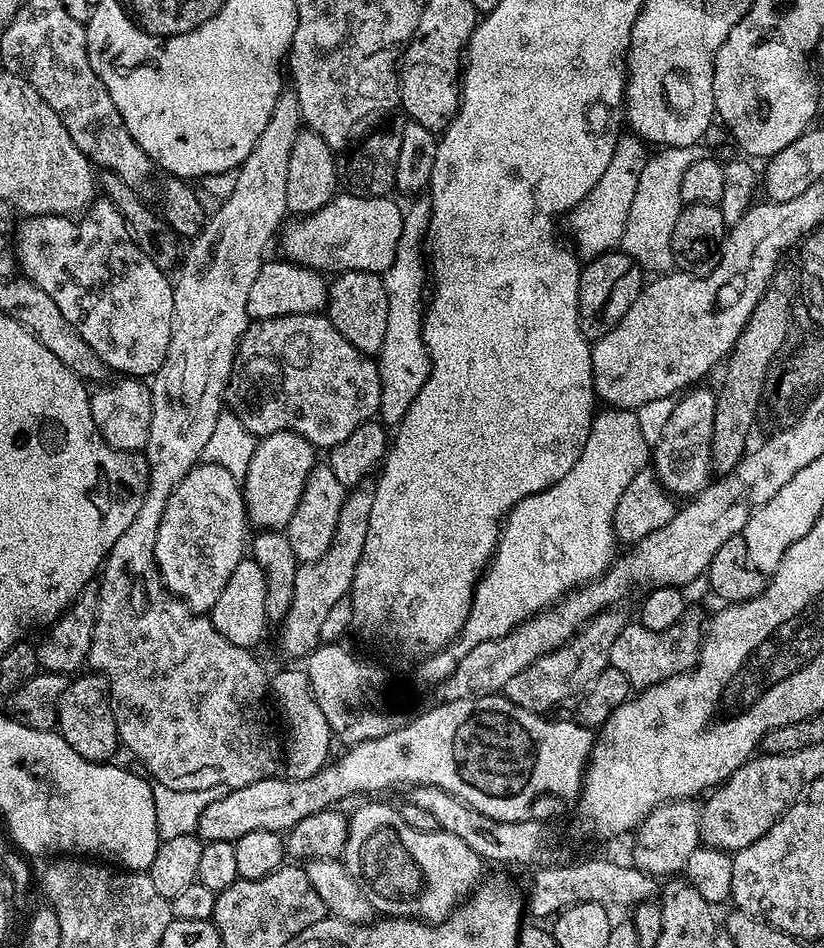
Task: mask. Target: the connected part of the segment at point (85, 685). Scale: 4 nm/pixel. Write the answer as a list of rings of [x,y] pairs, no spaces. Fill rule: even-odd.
[[[84,675],[69,679],[60,699],[56,722],[60,737],[70,742],[76,753],[82,754],[82,758],[86,758],[92,764],[103,764],[111,761],[115,757],[112,755],[115,754],[116,748],[121,747],[120,735],[112,713],[112,697],[108,695],[108,683],[104,676]]]

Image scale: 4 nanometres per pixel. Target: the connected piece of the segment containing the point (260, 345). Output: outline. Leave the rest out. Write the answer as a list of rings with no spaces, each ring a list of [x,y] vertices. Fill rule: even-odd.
[[[327,315],[279,316],[251,321],[242,334],[228,379],[226,408],[257,438],[289,431],[306,438],[313,448],[327,450],[350,438],[358,426],[369,423],[379,413],[381,394],[379,363],[350,346],[334,330]]]

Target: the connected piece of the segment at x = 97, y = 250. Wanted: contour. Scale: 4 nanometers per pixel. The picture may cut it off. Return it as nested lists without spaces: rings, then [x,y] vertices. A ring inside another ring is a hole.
[[[103,198],[93,199],[90,207],[79,218],[25,215],[21,220],[24,221],[21,222],[20,229],[18,229],[19,224],[15,229],[15,232],[17,232],[16,240],[14,239],[14,251],[16,263],[23,279],[30,281],[32,284],[37,284],[42,290],[46,290],[46,294],[50,294],[50,298],[54,298],[58,310],[62,310],[62,315],[70,322],[70,326],[74,326],[74,330],[78,330],[78,334],[82,334],[82,338],[86,338],[86,343],[89,344],[90,350],[94,350],[94,354],[98,354],[98,358],[102,358],[104,365],[113,373],[123,374],[128,378],[151,378],[155,376],[156,371],[160,369],[162,362],[166,358],[166,350],[170,346],[170,338],[172,337],[172,315],[174,314],[173,281],[165,269],[154,266],[154,262],[150,262],[150,258],[146,258],[144,251],[136,245],[132,237],[132,231],[128,228],[124,216],[118,214],[114,202]]]

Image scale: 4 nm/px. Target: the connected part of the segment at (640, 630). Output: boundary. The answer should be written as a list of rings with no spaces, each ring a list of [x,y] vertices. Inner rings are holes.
[[[691,618],[680,620],[670,630],[646,630],[639,622],[625,623],[622,634],[610,650],[610,666],[622,670],[633,689],[649,688],[666,678],[688,672],[700,660],[702,624]]]

